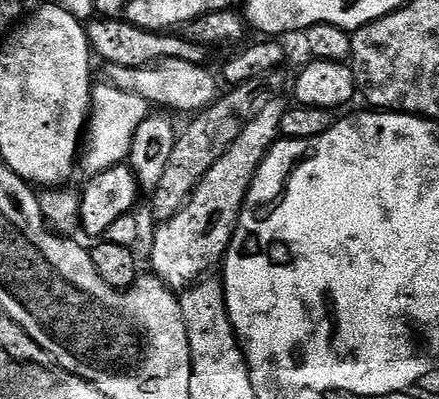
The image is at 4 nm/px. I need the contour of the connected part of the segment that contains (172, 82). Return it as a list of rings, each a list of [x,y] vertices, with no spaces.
[[[166,59],[159,65],[147,67],[111,65],[107,68],[107,82],[133,99],[141,100],[145,104],[153,103],[156,106],[153,108],[167,109],[169,112],[190,111],[189,113],[197,113],[211,106],[218,98],[216,79],[206,68],[207,66],[199,63],[181,59]]]

